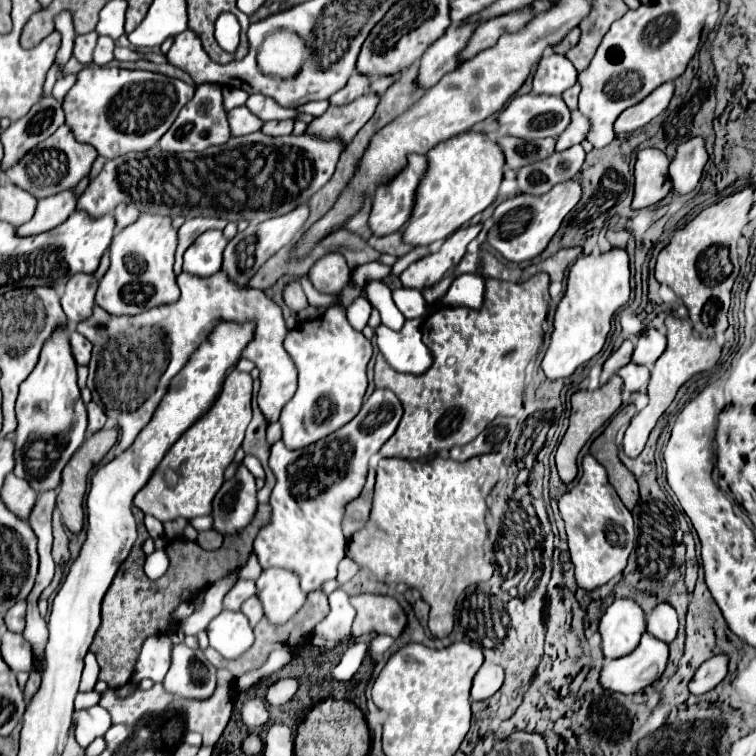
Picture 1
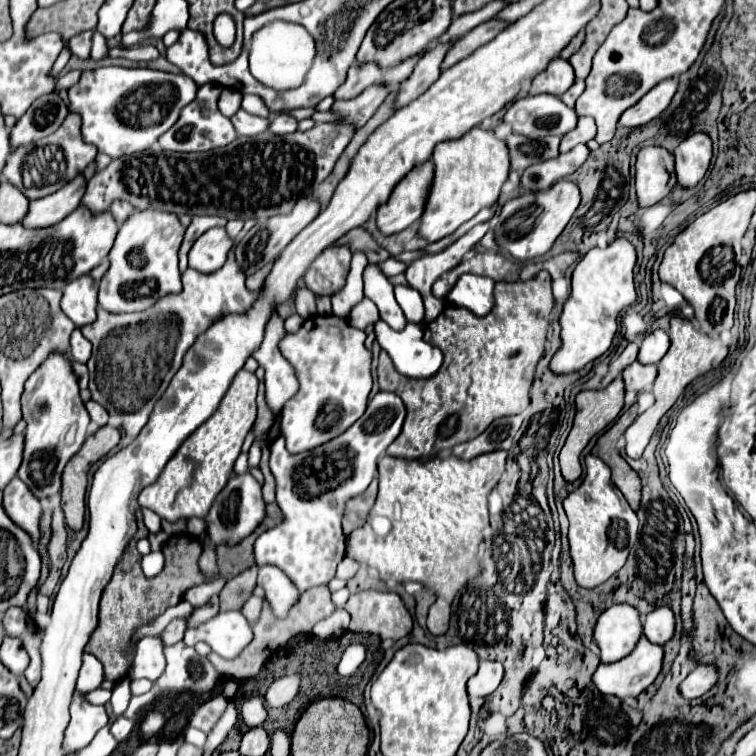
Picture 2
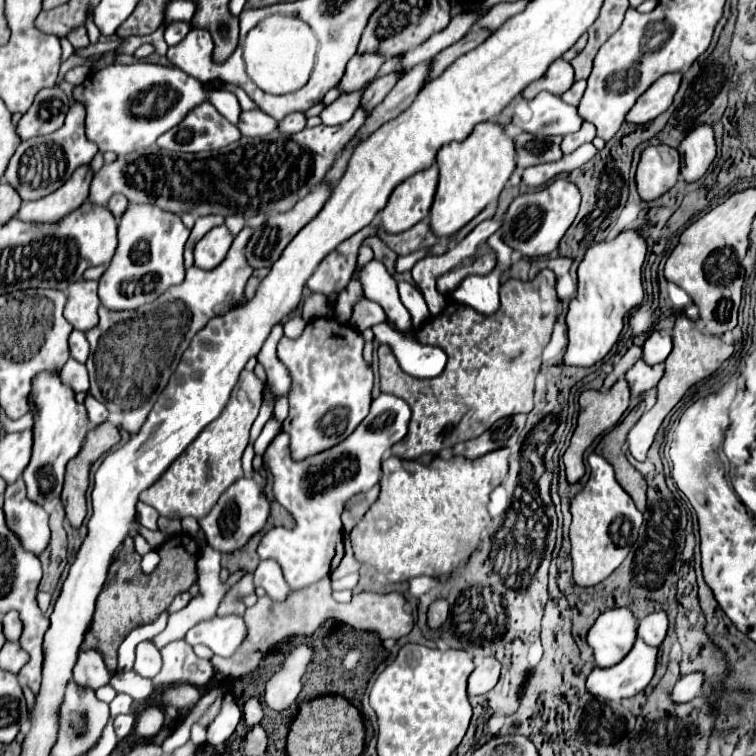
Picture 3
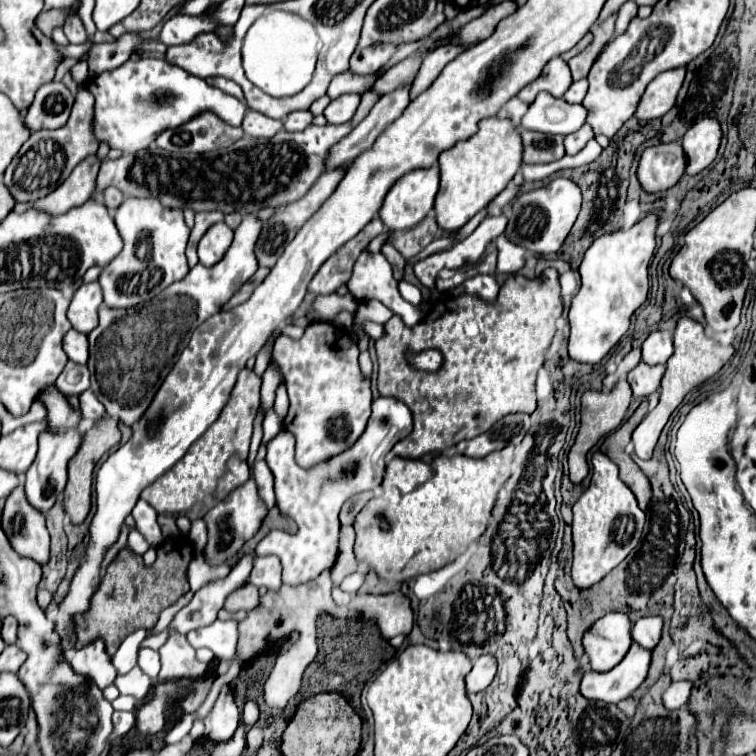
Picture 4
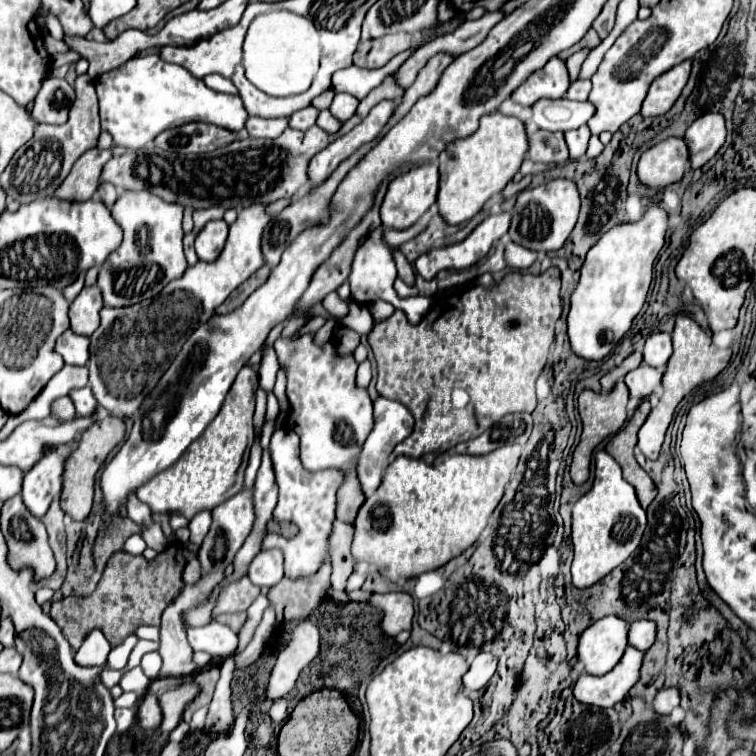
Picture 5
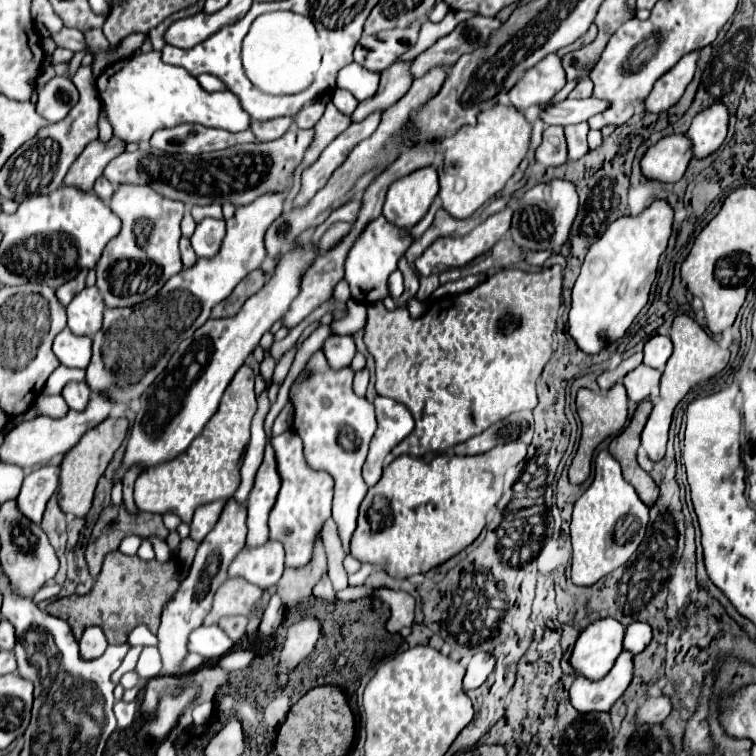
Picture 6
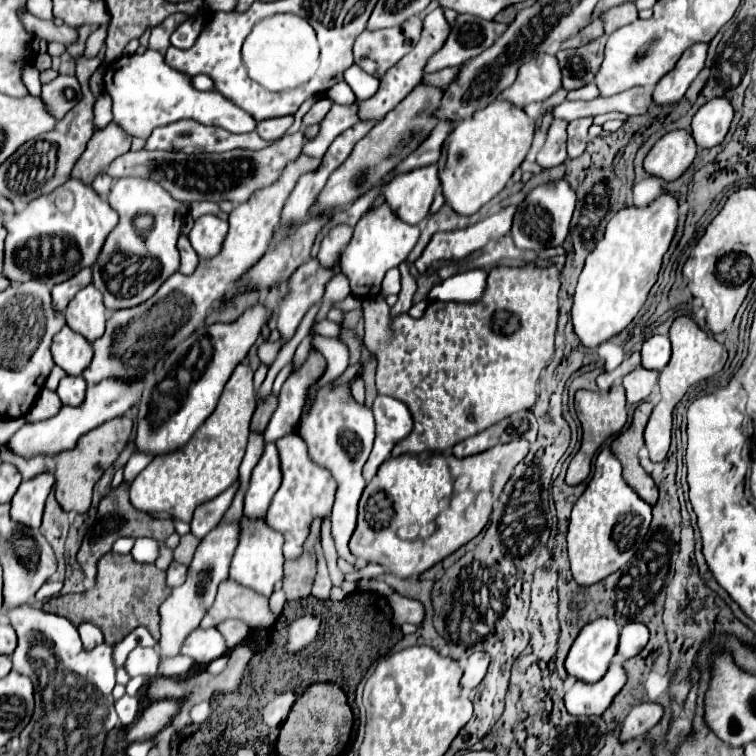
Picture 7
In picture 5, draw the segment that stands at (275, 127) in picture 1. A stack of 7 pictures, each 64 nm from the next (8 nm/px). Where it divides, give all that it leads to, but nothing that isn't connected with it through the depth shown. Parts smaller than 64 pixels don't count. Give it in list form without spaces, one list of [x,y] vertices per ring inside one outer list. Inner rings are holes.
[[[308,106],[308,108],[302,108],[302,110],[294,112],[294,114],[288,118],[288,124],[290,124],[290,128],[294,128],[294,130],[308,130],[310,126],[314,126],[316,116],[318,116],[318,110],[316,110],[314,106]]]

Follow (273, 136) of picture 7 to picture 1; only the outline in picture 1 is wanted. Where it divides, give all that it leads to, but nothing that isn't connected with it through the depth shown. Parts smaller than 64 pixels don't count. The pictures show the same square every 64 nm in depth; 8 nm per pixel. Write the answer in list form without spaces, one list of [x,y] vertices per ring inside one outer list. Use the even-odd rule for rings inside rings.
[[[238,106],[238,108],[232,108],[228,112],[228,122],[230,122],[230,130],[232,130],[232,136],[244,136],[244,134],[252,134],[252,132],[258,132],[262,128],[262,120],[252,114],[246,106]]]

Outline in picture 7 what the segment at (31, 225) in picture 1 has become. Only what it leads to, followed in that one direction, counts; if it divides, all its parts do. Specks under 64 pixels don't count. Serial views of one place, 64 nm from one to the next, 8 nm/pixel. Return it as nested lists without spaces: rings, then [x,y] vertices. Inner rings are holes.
[[[112,122],[108,124],[108,128],[96,130],[84,154],[74,164],[70,178],[78,178],[84,184],[92,184],[92,180],[102,174],[114,158],[130,150],[130,142],[132,138],[126,138],[126,134],[122,134],[122,130],[118,130],[118,126],[114,126]]]

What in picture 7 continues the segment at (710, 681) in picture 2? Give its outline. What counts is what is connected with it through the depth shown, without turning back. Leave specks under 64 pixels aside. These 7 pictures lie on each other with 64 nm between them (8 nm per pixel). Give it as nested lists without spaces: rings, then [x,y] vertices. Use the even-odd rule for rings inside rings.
[[[642,702],[642,704],[632,706],[632,710],[628,712],[628,716],[622,722],[620,740],[642,736],[650,728],[654,728],[662,716],[664,716],[664,706],[658,702]]]

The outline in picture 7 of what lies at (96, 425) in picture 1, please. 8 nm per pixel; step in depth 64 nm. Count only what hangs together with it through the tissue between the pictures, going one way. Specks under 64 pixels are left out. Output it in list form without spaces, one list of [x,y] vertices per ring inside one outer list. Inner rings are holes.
[[[66,376],[62,378],[56,394],[60,396],[62,404],[80,406],[86,398],[86,380],[82,376]]]

